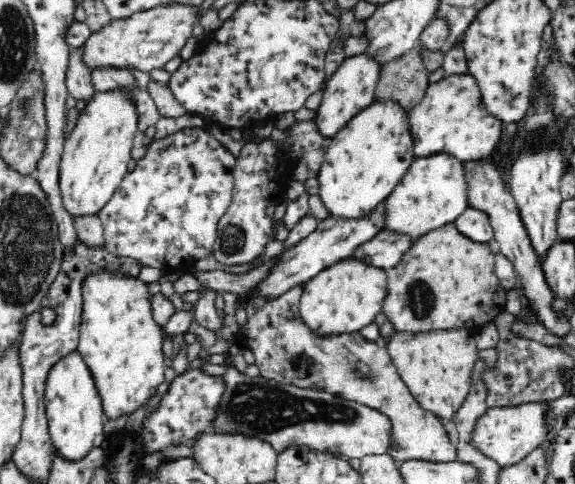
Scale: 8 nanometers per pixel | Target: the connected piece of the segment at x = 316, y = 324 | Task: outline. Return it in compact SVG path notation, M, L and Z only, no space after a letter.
M348 256L324 268L318 275L311 277L304 283L303 294L300 298L300 314L303 320L312 329L324 334L338 332L356 332L362 327L375 321L376 314L383 309L383 303L387 294L388 272L383 267L376 267L368 262Z

